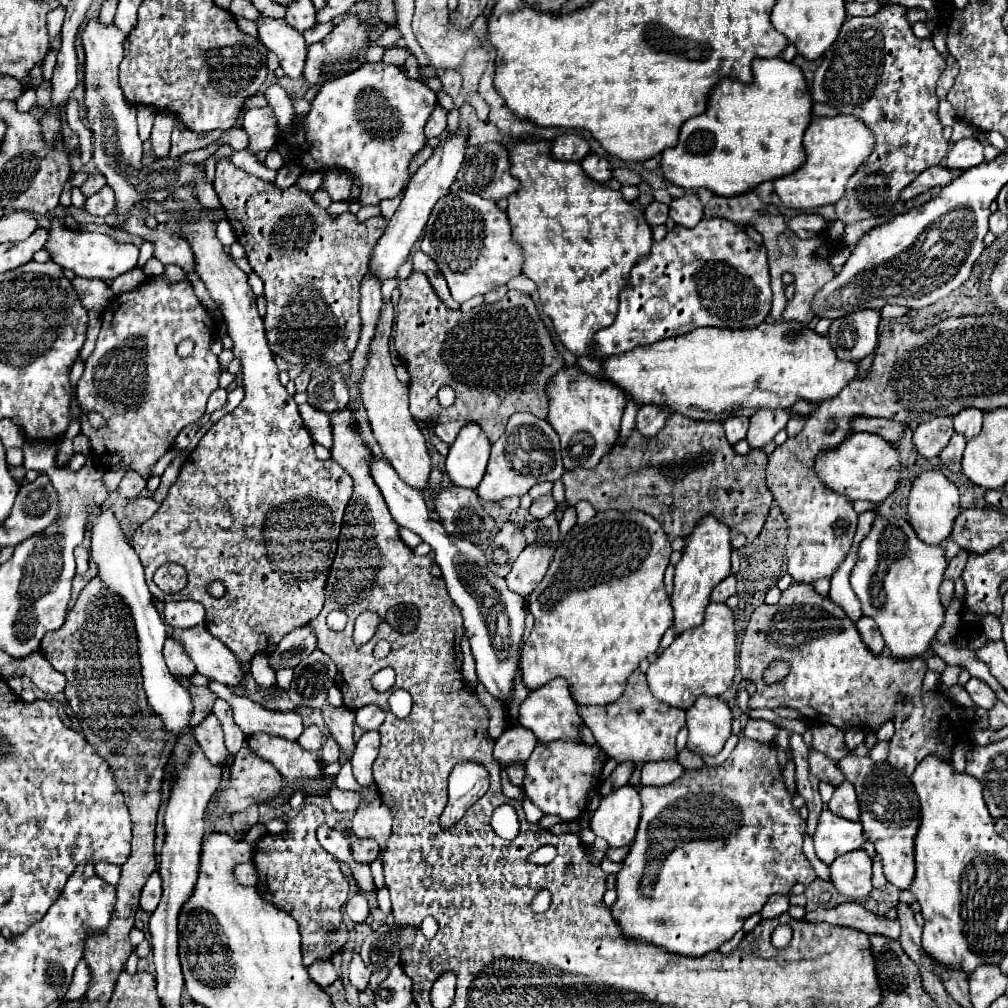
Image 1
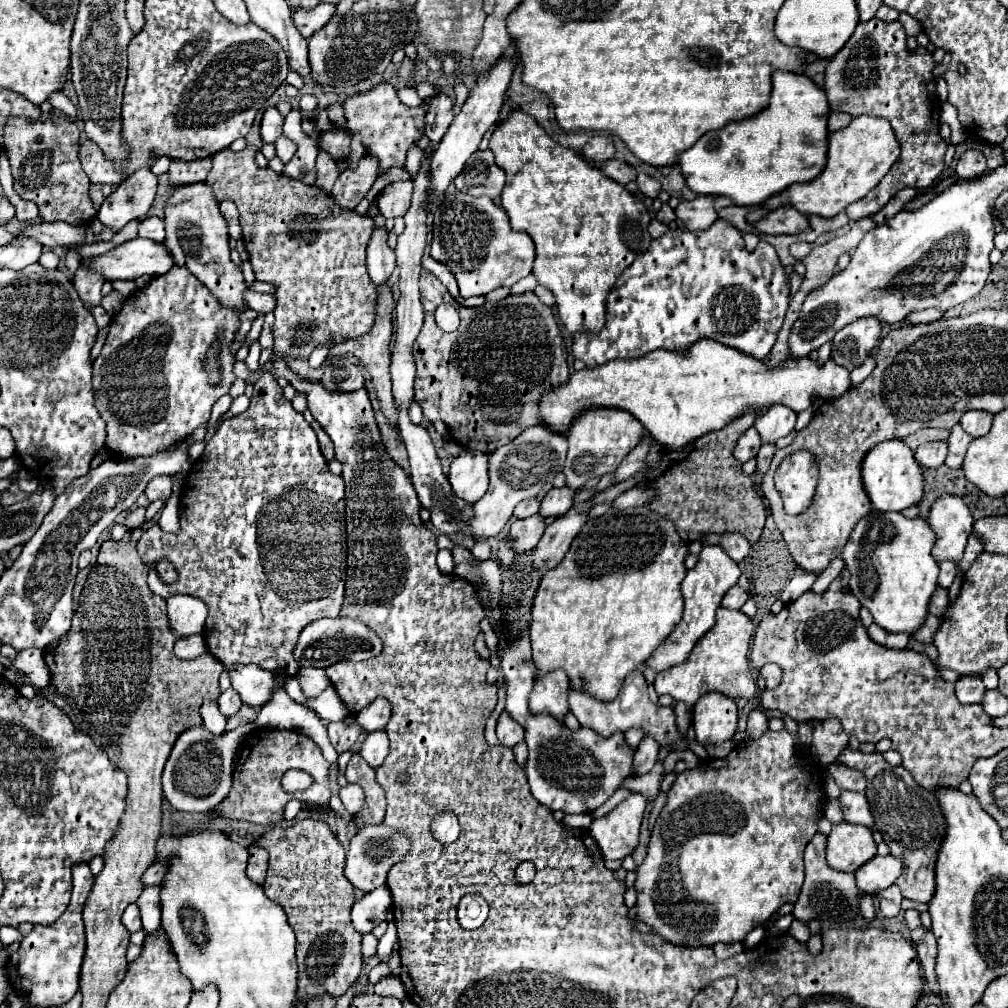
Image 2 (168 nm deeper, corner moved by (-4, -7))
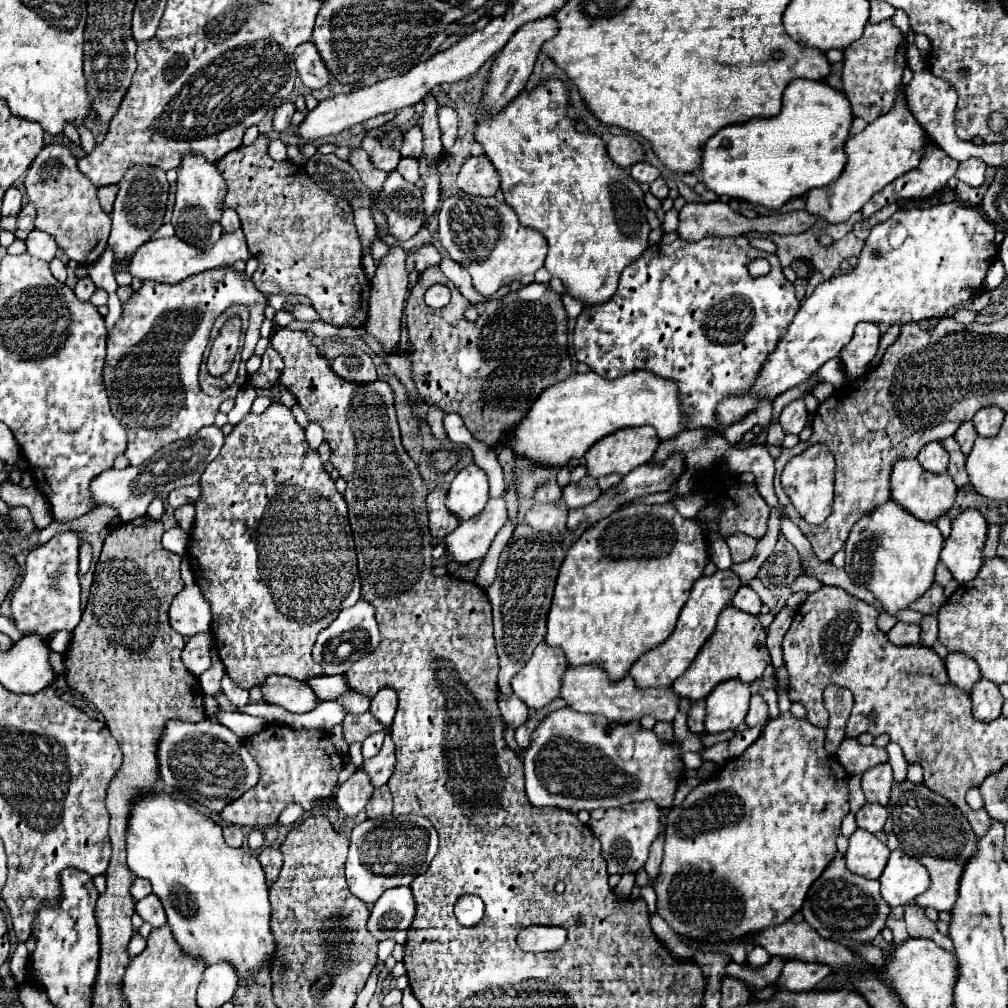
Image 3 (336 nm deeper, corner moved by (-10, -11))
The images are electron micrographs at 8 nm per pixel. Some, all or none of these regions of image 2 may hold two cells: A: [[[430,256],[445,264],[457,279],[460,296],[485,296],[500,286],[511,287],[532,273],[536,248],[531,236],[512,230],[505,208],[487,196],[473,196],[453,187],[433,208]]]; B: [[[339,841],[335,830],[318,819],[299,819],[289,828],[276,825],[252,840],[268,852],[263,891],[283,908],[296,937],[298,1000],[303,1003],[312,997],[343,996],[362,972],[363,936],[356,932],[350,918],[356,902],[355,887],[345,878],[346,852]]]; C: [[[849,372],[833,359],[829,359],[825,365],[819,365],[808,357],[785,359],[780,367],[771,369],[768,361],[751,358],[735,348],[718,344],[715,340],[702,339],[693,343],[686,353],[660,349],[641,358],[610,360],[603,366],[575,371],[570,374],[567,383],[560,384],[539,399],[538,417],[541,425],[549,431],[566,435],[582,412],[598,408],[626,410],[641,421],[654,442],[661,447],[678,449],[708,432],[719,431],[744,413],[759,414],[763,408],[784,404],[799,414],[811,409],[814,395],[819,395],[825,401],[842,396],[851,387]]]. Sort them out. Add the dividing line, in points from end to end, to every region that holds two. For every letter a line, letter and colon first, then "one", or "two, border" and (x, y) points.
A: one
B: one
C: one

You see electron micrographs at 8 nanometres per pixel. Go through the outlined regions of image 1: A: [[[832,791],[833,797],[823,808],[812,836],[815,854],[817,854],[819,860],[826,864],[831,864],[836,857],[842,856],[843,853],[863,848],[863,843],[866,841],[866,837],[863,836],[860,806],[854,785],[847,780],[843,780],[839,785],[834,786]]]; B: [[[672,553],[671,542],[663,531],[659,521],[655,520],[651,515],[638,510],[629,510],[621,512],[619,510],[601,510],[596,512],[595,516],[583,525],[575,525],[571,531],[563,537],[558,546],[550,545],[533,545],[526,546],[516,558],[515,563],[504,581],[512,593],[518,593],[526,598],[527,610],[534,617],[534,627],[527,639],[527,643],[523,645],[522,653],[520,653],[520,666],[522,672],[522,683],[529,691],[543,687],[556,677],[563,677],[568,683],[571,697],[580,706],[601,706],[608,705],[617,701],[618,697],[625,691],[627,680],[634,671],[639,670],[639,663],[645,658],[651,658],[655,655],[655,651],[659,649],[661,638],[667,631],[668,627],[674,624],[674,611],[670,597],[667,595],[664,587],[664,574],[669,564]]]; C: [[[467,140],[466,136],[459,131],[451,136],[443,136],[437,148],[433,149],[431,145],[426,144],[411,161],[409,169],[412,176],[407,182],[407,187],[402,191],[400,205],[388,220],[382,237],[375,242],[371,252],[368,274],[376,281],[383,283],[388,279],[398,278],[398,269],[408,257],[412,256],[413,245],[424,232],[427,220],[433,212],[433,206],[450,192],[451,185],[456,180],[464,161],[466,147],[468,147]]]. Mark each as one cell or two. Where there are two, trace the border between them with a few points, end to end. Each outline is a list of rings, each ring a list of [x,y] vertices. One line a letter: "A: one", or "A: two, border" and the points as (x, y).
A: two, border (826, 807), (834, 814), (859, 822)
B: two, border (555, 547), (542, 578), (525, 597)
C: two, border (434, 149), (431, 156), (412, 174)

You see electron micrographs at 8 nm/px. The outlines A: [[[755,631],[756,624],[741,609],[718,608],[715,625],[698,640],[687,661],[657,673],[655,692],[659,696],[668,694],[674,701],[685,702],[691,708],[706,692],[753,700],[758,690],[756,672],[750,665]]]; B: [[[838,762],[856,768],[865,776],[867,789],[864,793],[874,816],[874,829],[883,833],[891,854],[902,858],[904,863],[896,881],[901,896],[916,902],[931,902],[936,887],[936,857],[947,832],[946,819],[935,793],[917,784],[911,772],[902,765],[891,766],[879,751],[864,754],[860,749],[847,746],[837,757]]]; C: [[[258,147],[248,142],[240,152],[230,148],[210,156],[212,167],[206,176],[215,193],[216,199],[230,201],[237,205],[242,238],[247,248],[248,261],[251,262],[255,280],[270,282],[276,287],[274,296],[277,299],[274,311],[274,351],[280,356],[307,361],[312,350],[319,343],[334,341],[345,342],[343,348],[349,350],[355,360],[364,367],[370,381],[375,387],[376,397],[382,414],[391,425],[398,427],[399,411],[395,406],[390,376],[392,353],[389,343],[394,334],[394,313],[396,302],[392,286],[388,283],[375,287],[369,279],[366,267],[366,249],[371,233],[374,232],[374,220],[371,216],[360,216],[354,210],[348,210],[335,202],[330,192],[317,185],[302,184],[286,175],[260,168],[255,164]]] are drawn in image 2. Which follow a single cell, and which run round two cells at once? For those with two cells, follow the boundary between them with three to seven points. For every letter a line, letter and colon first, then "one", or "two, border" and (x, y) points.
A: one
B: one
C: two, border (376, 287), (374, 319), (370, 329), (364, 334), (345, 342)

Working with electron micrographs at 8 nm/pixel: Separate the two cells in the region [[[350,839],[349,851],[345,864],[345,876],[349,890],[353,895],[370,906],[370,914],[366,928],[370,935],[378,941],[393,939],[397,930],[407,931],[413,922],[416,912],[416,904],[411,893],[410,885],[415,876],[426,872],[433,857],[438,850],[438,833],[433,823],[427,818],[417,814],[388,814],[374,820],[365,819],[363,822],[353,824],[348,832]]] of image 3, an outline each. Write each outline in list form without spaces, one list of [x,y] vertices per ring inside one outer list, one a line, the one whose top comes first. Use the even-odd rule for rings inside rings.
[[[388,814],[353,824],[348,832],[349,851],[345,876],[353,895],[371,906],[387,889],[410,887],[415,876],[426,872],[438,850],[438,833],[433,823],[417,814]]]
[[[410,887],[387,889],[370,906],[366,928],[378,941],[393,939],[397,930],[407,931],[410,928],[415,912],[416,904]]]

